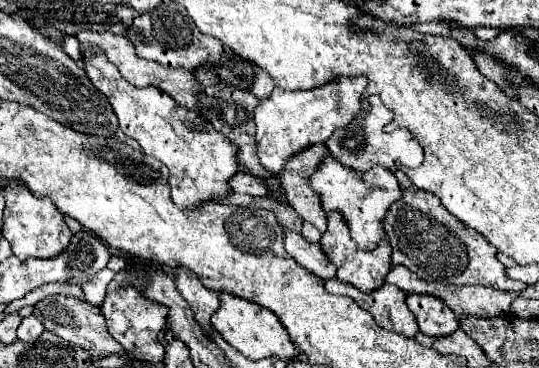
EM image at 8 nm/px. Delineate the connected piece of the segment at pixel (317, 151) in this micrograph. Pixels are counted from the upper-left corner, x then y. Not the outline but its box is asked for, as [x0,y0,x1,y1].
[280,144,326,232]

